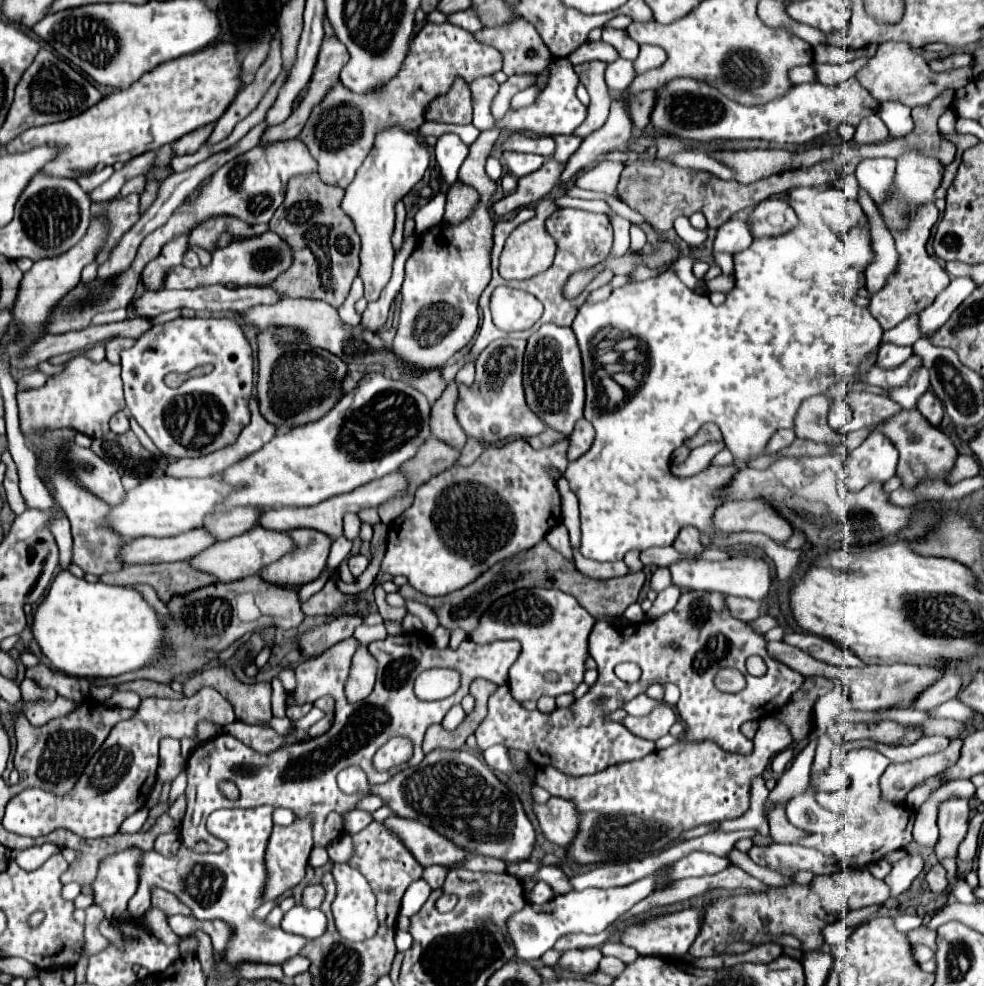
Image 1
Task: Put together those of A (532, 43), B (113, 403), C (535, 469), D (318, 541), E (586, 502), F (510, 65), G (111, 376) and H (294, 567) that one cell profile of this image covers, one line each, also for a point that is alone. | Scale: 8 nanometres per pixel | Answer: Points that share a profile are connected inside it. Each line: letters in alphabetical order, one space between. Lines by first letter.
A F
B G
C
D H
E

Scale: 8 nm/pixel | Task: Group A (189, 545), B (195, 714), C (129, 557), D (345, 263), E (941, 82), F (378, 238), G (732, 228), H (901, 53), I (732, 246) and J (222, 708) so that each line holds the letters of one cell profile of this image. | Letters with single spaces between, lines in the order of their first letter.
A C
B J
D
E H
F
G I

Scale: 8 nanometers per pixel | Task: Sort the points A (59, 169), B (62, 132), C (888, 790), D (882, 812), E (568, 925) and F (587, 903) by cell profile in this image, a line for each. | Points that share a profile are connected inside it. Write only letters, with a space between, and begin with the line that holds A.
A B
C
D
E F

